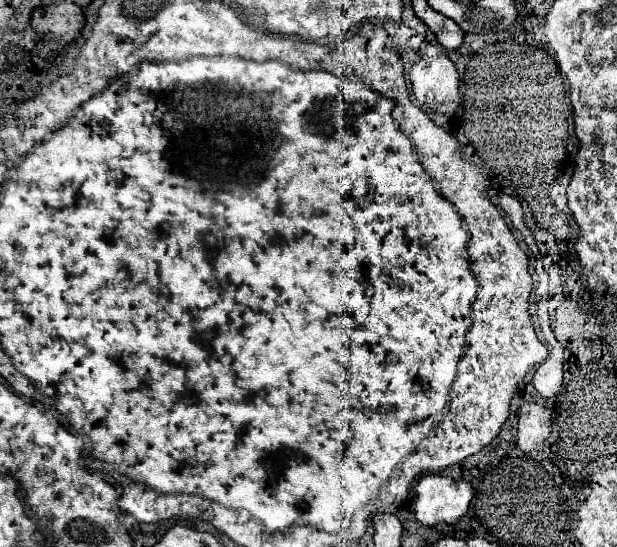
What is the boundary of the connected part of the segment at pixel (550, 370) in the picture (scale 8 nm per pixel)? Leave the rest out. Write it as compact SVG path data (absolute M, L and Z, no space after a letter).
M540 289L540 299L538 299L538 317L540 317L540 325L542 325L542 333L544 339L548 343L548 357L546 361L538 367L538 371L534 373L534 387L538 389L538 393L546 399L556 397L556 393L562 387L562 377L564 377L564 347L556 341L556 337L552 335L550 323L548 323L548 309L544 307L544 289Z

